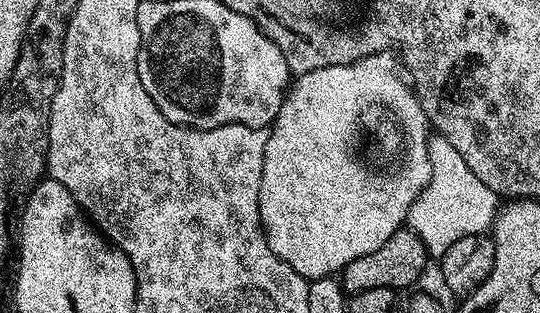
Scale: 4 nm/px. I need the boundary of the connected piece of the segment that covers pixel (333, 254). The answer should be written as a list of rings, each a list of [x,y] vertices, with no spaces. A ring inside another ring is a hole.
[[[386,50],[377,51],[376,54],[368,57],[365,55],[355,64],[324,66],[311,72],[301,73],[289,85],[286,96],[282,99],[278,116],[268,128],[270,137],[264,146],[264,170],[260,178],[260,202],[258,203],[262,226],[266,229],[266,241],[272,254],[288,262],[288,266],[292,266],[292,270],[296,270],[296,274],[300,274],[307,282],[341,273],[342,269],[348,266],[348,262],[356,262],[356,258],[364,258],[364,254],[372,254],[372,250],[380,250],[380,246],[384,246],[384,242],[388,242],[392,234],[403,231],[404,225],[410,219],[410,211],[416,198],[430,184],[434,161],[432,144],[430,148],[432,128],[427,121],[426,111],[418,101],[418,93],[400,71],[399,61]]]

